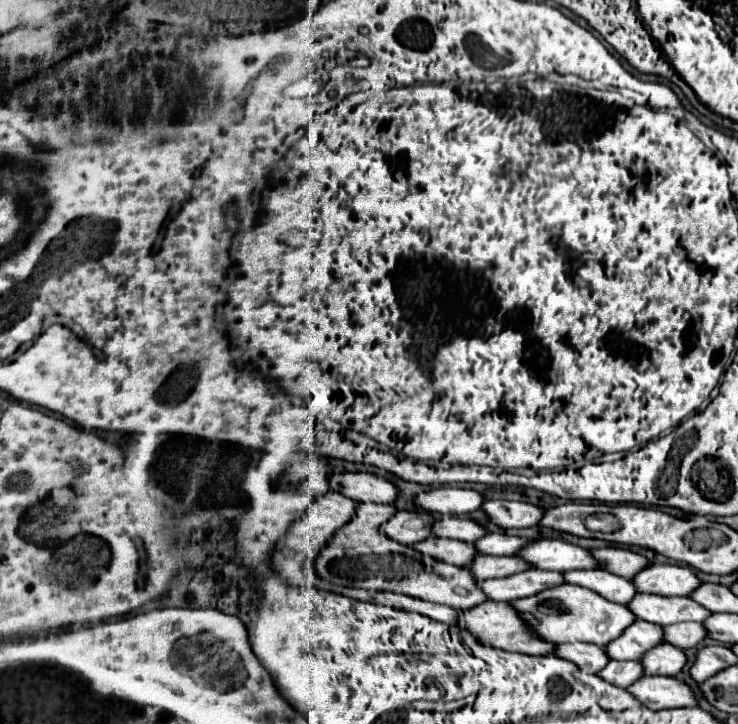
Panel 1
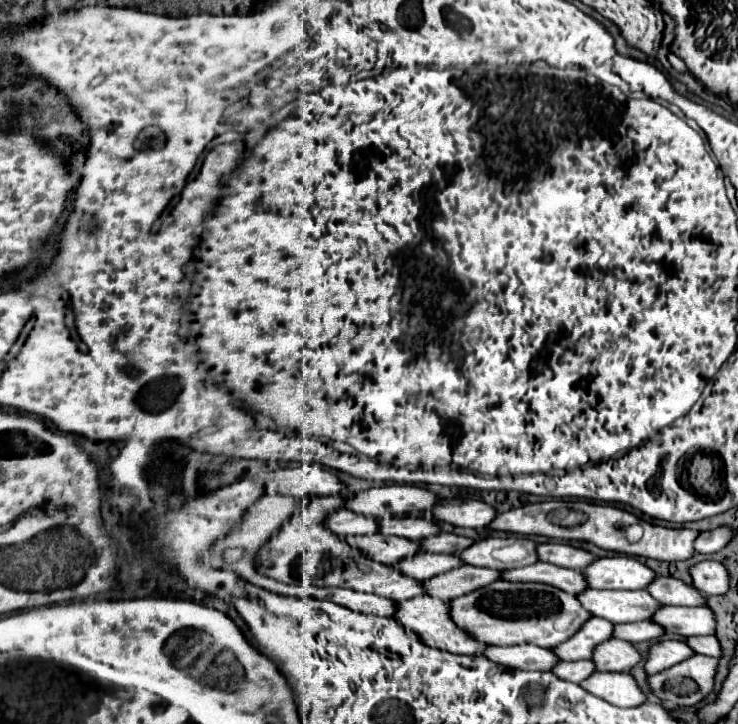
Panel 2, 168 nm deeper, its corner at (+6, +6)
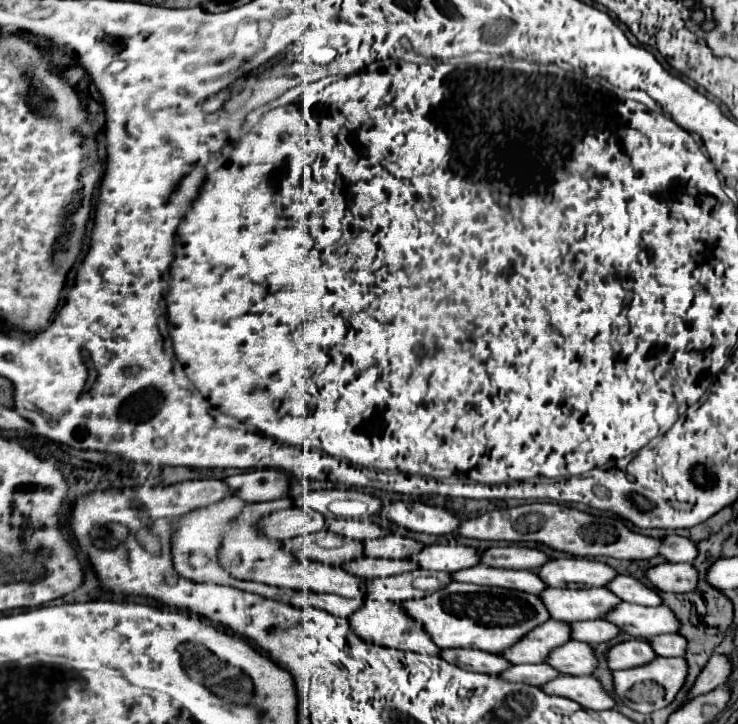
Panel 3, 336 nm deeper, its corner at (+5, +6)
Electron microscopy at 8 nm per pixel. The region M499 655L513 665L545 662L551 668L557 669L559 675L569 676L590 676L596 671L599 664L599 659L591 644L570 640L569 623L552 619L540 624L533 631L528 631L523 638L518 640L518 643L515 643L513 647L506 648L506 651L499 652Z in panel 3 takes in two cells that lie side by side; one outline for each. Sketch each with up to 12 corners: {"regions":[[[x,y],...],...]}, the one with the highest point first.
{"regions":[[[549,619],[499,655],[543,663],[567,644],[569,623]],[[569,640],[545,664],[559,675],[590,676],[599,664],[591,644]]]}

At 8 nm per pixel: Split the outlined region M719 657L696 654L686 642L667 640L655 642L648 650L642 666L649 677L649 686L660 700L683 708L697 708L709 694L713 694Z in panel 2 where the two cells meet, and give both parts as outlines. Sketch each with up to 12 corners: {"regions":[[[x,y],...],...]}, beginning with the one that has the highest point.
{"regions":[[[678,640],[655,642],[642,666],[655,675],[695,655]],[[696,654],[650,675],[660,700],[697,708],[713,694],[719,657]]]}

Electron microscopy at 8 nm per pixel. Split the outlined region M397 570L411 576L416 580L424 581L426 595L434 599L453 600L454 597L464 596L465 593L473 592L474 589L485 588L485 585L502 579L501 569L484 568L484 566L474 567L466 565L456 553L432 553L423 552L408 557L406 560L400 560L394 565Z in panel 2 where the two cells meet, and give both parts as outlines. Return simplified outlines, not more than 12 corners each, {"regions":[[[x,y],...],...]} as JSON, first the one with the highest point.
{"regions":[[[423,552],[400,560],[397,570],[429,580],[466,566],[456,553]],[[466,565],[425,580],[426,595],[450,601],[502,579]]]}

